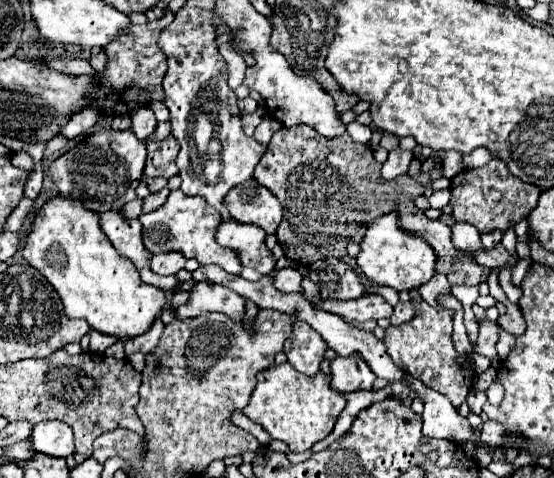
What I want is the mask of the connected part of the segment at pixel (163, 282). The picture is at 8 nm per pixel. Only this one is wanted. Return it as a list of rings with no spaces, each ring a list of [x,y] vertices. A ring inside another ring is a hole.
[[[104,212],[100,214],[100,226],[104,234],[108,234],[114,248],[130,258],[134,266],[138,268],[142,280],[146,284],[152,284],[168,294],[174,294],[176,286],[180,284],[178,276],[158,276],[150,270],[150,250],[144,250],[142,242],[142,224],[140,220],[126,220],[120,212]]]

